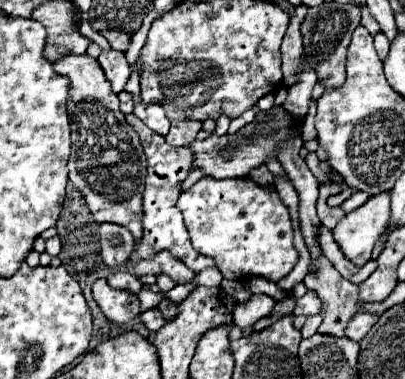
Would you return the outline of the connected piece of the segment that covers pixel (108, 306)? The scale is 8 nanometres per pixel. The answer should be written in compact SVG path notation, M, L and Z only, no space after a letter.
M104 278L96 280L92 286L92 296L98 302L100 310L110 322L124 324L140 314L140 300L136 294L126 290L114 290Z

